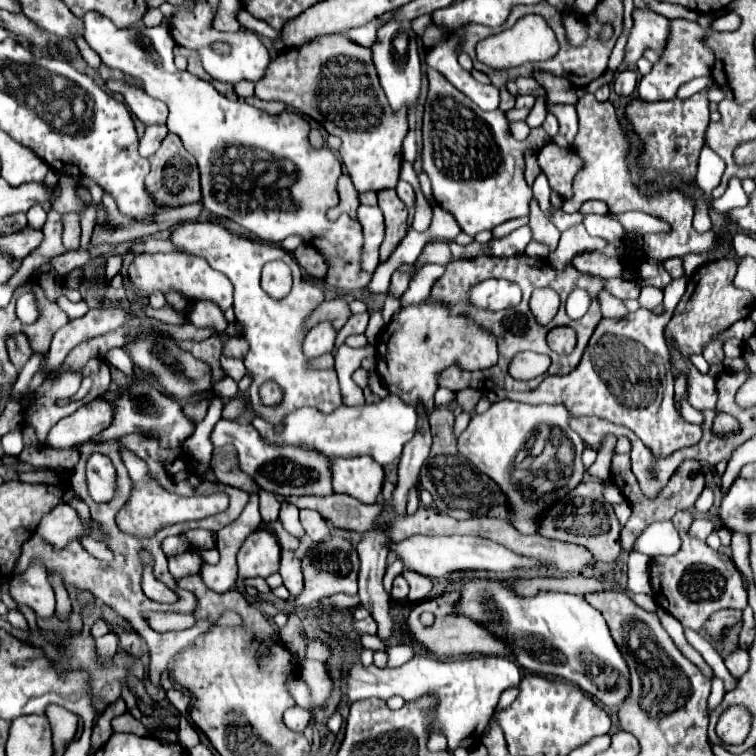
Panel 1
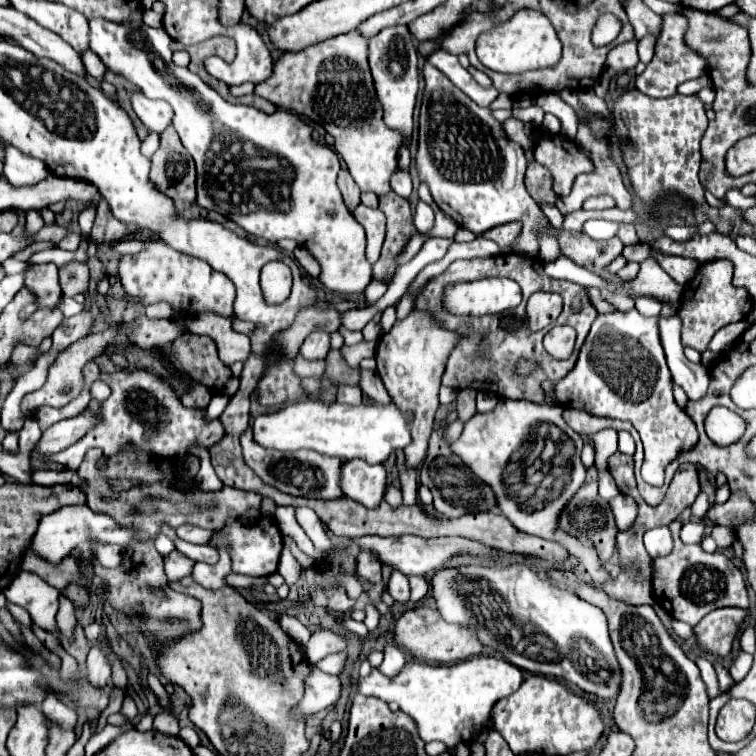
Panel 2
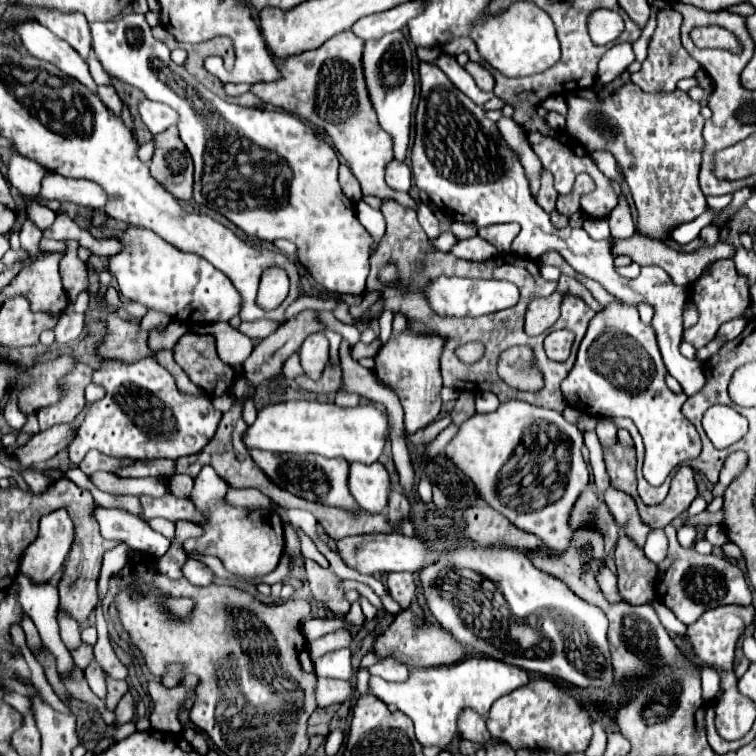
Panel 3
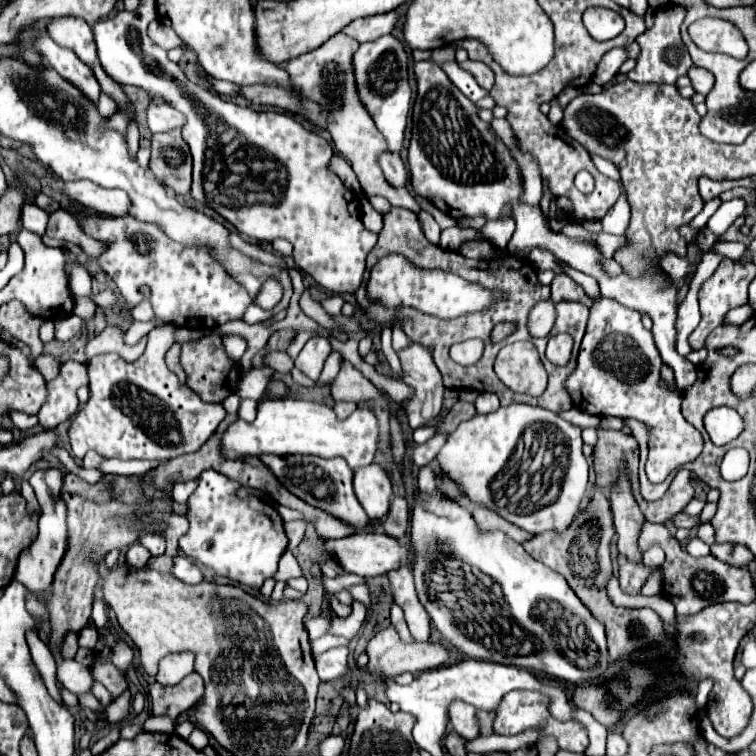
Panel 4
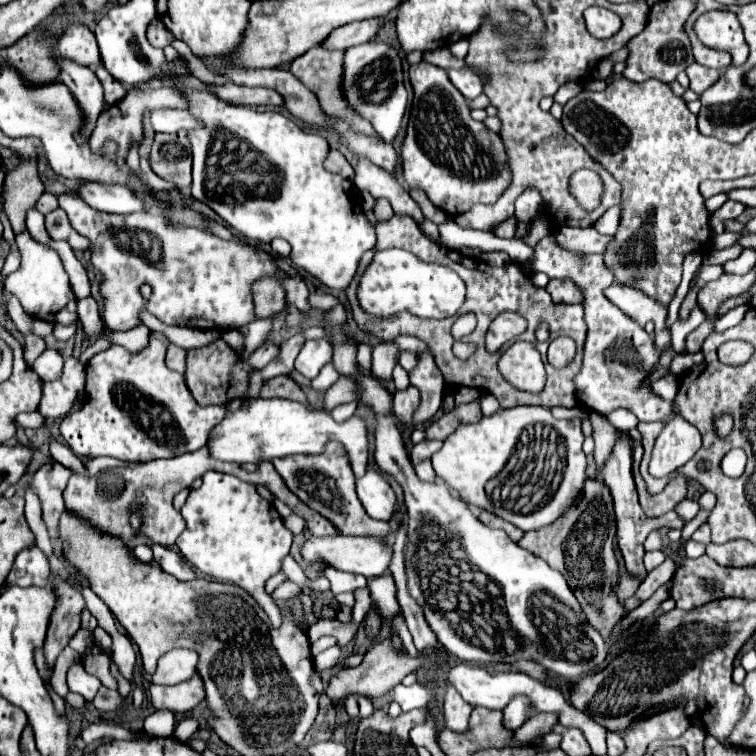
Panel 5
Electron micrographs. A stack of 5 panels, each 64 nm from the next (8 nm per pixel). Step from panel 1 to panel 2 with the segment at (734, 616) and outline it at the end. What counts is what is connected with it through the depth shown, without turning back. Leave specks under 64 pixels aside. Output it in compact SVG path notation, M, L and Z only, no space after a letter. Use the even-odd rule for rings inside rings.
M720 608L712 610L710 614L704 616L704 620L694 628L694 634L700 642L700 646L710 654L710 656L726 656L732 648L734 634L738 626L746 620L748 610L740 608Z

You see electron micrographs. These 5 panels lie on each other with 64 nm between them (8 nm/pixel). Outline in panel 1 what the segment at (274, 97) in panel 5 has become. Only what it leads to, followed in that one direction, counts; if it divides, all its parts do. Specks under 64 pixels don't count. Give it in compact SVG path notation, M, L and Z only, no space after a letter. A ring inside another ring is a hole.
M328 34L314 40L304 42L302 46L288 48L280 52L270 64L262 80L256 82L256 96L260 100L278 100L286 106L296 108L298 112L304 112L312 120L320 122L328 134L334 134L342 140L340 156L342 162L354 182L354 188L358 192L366 190L386 190L396 188L396 180L400 180L400 164L402 164L402 140L408 134L408 122L406 122L406 108L400 108L400 112L392 112L388 98L384 96L384 90L380 88L380 80L376 76L376 68L372 64L372 50L358 46L350 40L346 40L342 34ZM348 62L362 62L358 66L364 66L364 74L358 74L356 68L348 68Z

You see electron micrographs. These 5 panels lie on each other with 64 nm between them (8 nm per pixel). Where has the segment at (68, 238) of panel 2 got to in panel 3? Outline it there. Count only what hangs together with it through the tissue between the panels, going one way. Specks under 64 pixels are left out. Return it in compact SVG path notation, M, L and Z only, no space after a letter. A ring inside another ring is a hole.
M66 240L66 254L60 260L62 284L70 300L76 300L80 292L88 290L88 268L86 262L78 260L78 248L80 244L76 240Z

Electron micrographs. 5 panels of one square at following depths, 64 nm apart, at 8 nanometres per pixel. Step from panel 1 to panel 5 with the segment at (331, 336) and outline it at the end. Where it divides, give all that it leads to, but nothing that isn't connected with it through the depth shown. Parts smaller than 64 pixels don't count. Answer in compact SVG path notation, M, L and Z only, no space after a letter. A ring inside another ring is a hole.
M308 340L296 358L296 370L306 378L316 378L320 368L332 360L332 346L326 340Z

